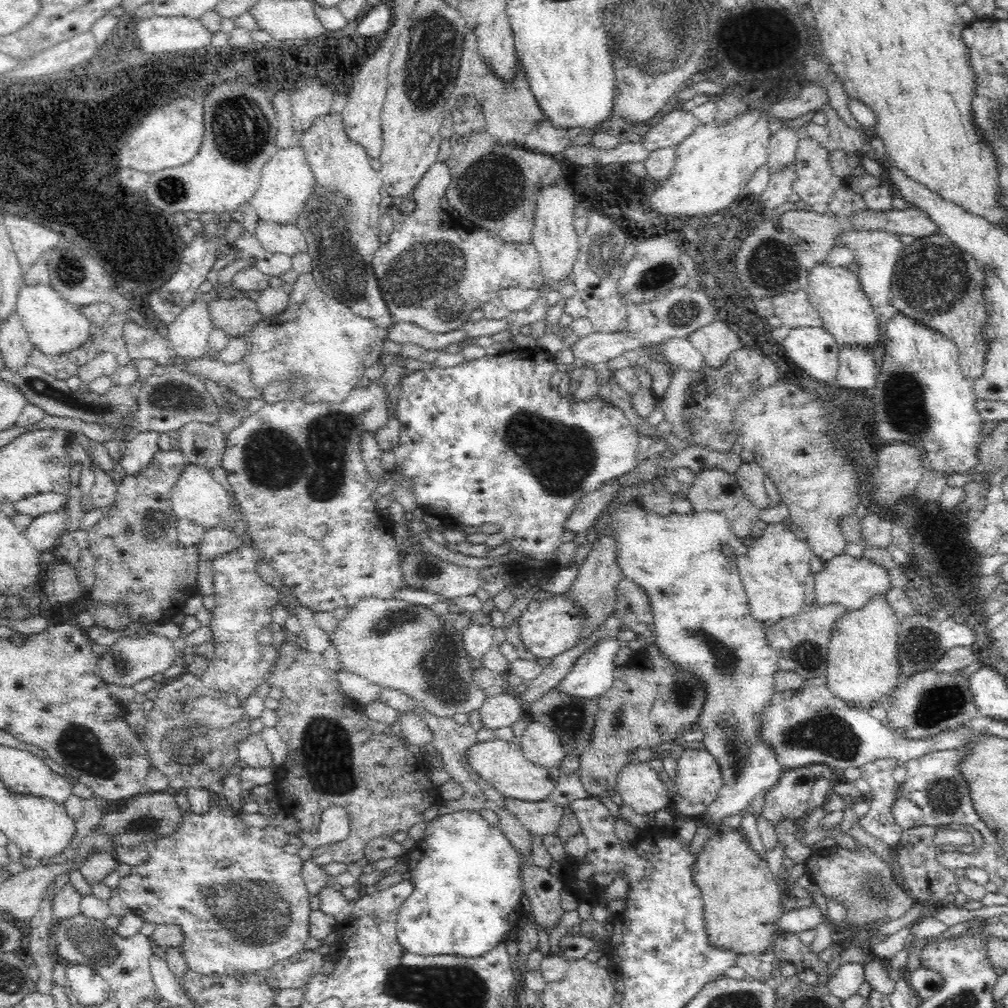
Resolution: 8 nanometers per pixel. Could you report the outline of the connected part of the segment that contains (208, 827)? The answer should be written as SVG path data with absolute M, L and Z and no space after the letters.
M213 797L211 799L210 810L204 814L198 814L192 810L188 813L182 813L181 823L171 836L148 842L148 844L144 844L144 847L148 851L148 860L142 864L131 866L130 872L121 877L117 886L120 899L122 899L124 905L130 907L131 912L138 914L143 922L151 922L156 926L175 924L179 927L183 934L180 947L184 953L188 969L206 976L240 976L270 968L270 966L290 958L290 956L304 948L304 944L306 944L306 940L310 936L311 895L308 893L305 880L302 877L302 859L297 854L289 854L282 847L270 842L265 836L265 829L248 827L248 825L242 823L239 812L234 812L219 798Z

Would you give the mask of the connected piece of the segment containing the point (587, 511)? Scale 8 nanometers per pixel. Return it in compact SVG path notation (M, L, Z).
M616 479L606 481L604 485L592 492L585 494L574 510L568 516L564 524L564 532L582 532L586 531L597 520L602 510L615 499L615 495L620 489Z

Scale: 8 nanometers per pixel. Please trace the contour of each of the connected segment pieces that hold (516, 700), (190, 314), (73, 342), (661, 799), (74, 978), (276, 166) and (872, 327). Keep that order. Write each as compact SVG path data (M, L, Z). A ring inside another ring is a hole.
M510 692L488 697L479 709L482 725L492 729L511 726L520 718L528 716L528 710L523 706L521 698L513 696Z
M196 297L167 324L167 340L183 361L206 357L208 336L213 328L208 306Z
M25 284L20 288L16 303L17 313L24 321L30 342L44 355L55 357L78 348L89 335L90 321L49 284Z
M628 762L617 772L615 790L623 804L638 814L664 809L672 801L672 793L648 762Z
M84 964L65 965L67 984L82 1006L100 1005L112 997L110 985L93 968Z
M288 148L278 150L272 160L264 164L258 190L250 200L260 220L274 224L298 224L298 216L306 208L306 202L315 195L313 190L318 188L304 158L306 153L302 154L300 148Z
M826 261L816 264L810 272L806 291L809 301L822 317L822 326L836 339L839 348L850 345L872 350L878 343L878 312L862 290L857 274L850 272L846 266L833 268Z

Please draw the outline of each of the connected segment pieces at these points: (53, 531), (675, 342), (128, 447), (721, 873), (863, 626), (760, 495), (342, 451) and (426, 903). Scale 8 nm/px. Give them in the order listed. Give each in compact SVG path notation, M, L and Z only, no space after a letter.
M60 507L57 511L49 512L32 519L26 530L23 530L26 538L32 543L34 549L44 553L52 551L53 546L65 533L67 507Z
M667 338L664 345L665 356L675 370L684 369L692 374L706 365L703 354L692 346L688 338Z
M143 432L134 435L123 444L120 450L119 464L128 477L138 474L146 468L158 448L158 432Z
M736 829L715 833L705 842L693 867L694 882L700 888L704 903L704 921L710 945L720 950L732 950L738 953L738 956L743 954L760 956L770 951L777 936L775 924L779 916L786 911L783 904L787 893L783 884L772 875L766 860L760 858L746 838Z
M873 596L866 606L848 611L834 626L827 656L827 686L835 698L869 710L883 695L893 695L901 681L898 625L891 597Z
M755 461L742 463L733 474L740 489L746 493L756 508L767 509L772 506L764 487L765 474L758 463Z
M372 383L368 387L356 387L346 400L340 403L302 402L301 400L284 400L274 404L266 403L258 411L242 419L238 428L229 432L225 441L225 451L221 458L221 466L226 470L226 480L231 484L230 493L235 495L241 508L241 518L247 522L246 534L252 540L252 546L261 552L261 558L280 576L285 590L296 596L299 605L310 608L314 613L331 612L336 608L354 608L360 599L376 597L387 599L394 596L394 592L406 588L402 579L402 567L400 567L400 548L396 545L396 537L390 531L385 518L383 518L376 504L371 502L372 492L376 491L378 481L370 480L366 471L365 462L361 457L361 434L365 432L376 433L378 429L386 426L389 414L386 408L386 393L384 385Z
M456 811L450 814L440 813L431 820L426 827L426 834L420 839L406 854L406 862L410 872L410 879L414 883L414 892L402 904L398 911L397 924L397 941L405 948L406 951L413 955L432 956L432 955L456 955L466 957L477 957L490 952L498 944L508 939L510 931L515 928L523 916L524 910L521 908L521 900L525 896L521 879L521 864L524 860L524 854L521 854L513 847L513 844L502 834L500 827L490 824L481 814L476 811Z

